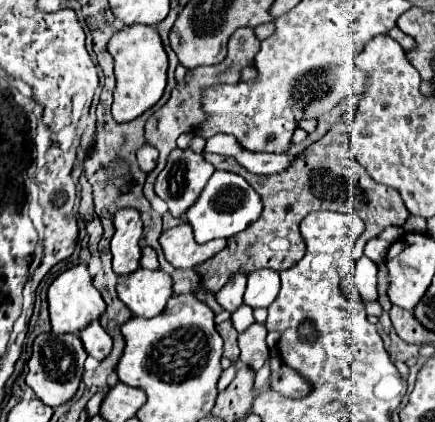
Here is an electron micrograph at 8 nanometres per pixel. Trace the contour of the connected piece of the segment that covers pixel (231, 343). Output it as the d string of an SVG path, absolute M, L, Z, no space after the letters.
M228 319L228 321L224 321L224 323L220 323L220 325L216 325L216 331L220 333L220 337L224 339L224 357L228 357L228 359L238 359L238 331L234 329L234 325L232 325L232 321Z

